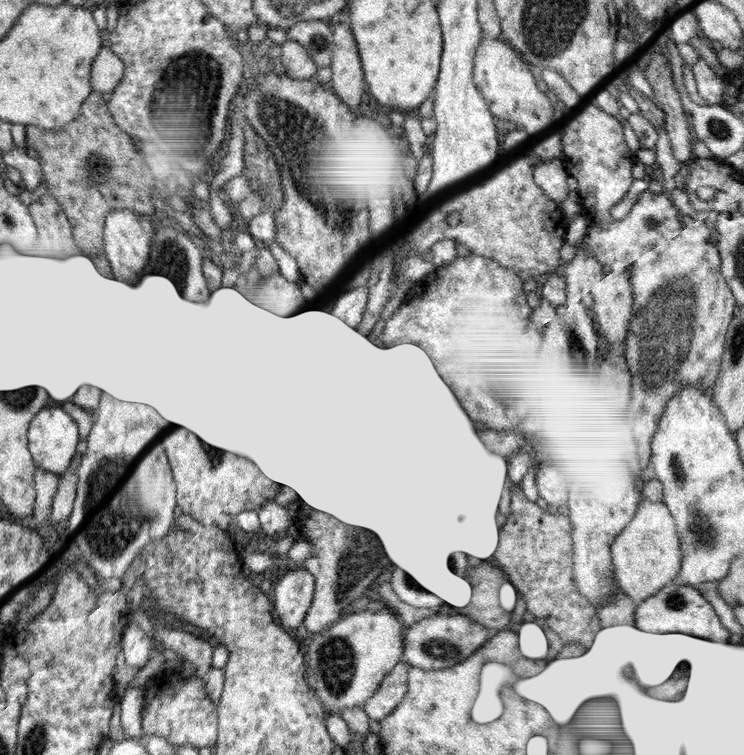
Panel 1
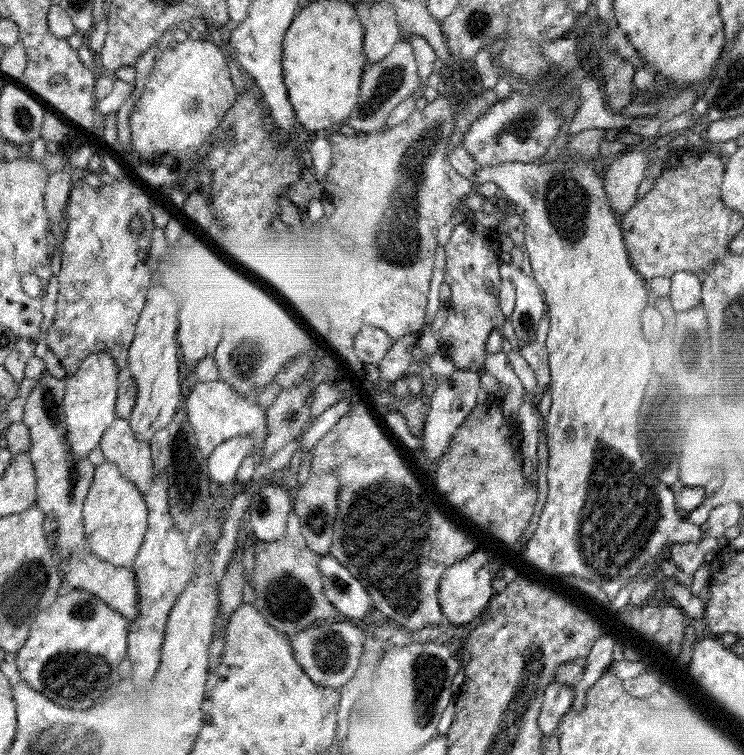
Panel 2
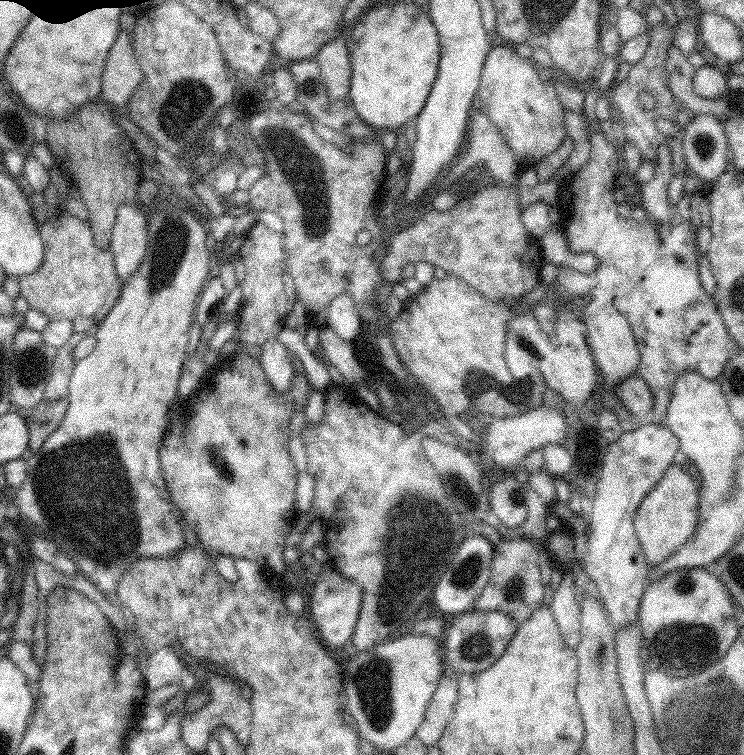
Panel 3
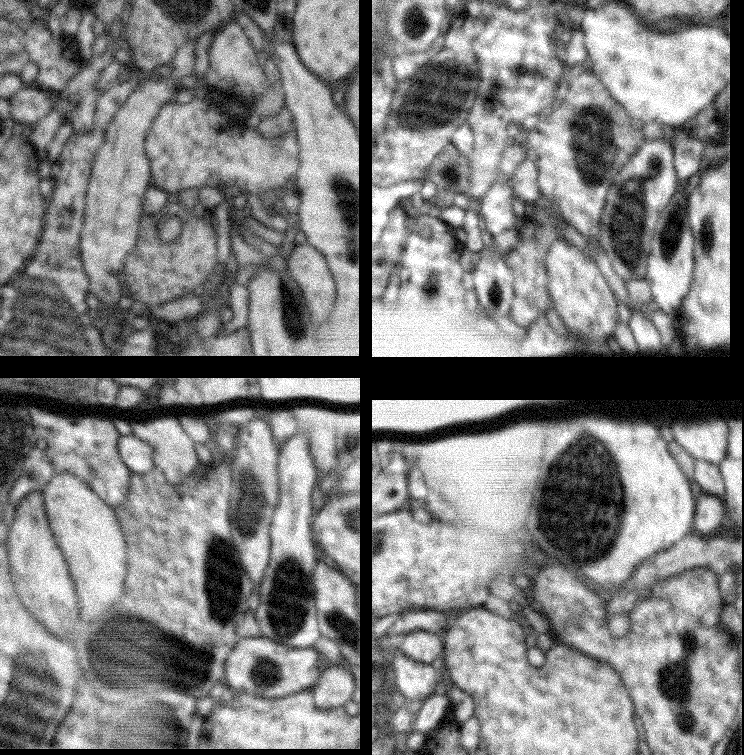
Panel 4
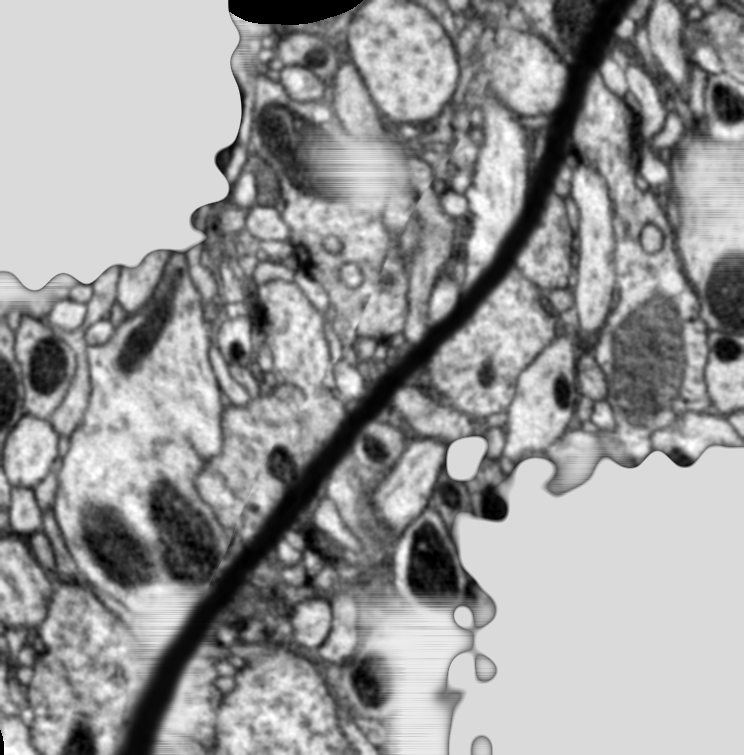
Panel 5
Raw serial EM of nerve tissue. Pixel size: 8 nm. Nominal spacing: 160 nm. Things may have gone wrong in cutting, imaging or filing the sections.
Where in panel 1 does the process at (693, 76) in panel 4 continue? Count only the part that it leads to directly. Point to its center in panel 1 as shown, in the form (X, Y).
(34, 79)

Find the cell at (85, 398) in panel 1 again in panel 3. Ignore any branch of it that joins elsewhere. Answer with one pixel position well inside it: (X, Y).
(57, 389)

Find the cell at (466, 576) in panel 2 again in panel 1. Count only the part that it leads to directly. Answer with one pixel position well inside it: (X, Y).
(295, 592)

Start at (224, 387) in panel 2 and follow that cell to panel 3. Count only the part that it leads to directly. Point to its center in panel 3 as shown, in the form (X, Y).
(506, 444)

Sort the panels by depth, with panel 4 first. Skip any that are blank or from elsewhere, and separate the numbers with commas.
4, 5, 1, 3, 2

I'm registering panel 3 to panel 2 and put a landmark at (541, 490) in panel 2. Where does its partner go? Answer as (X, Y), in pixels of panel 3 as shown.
(168, 457)

